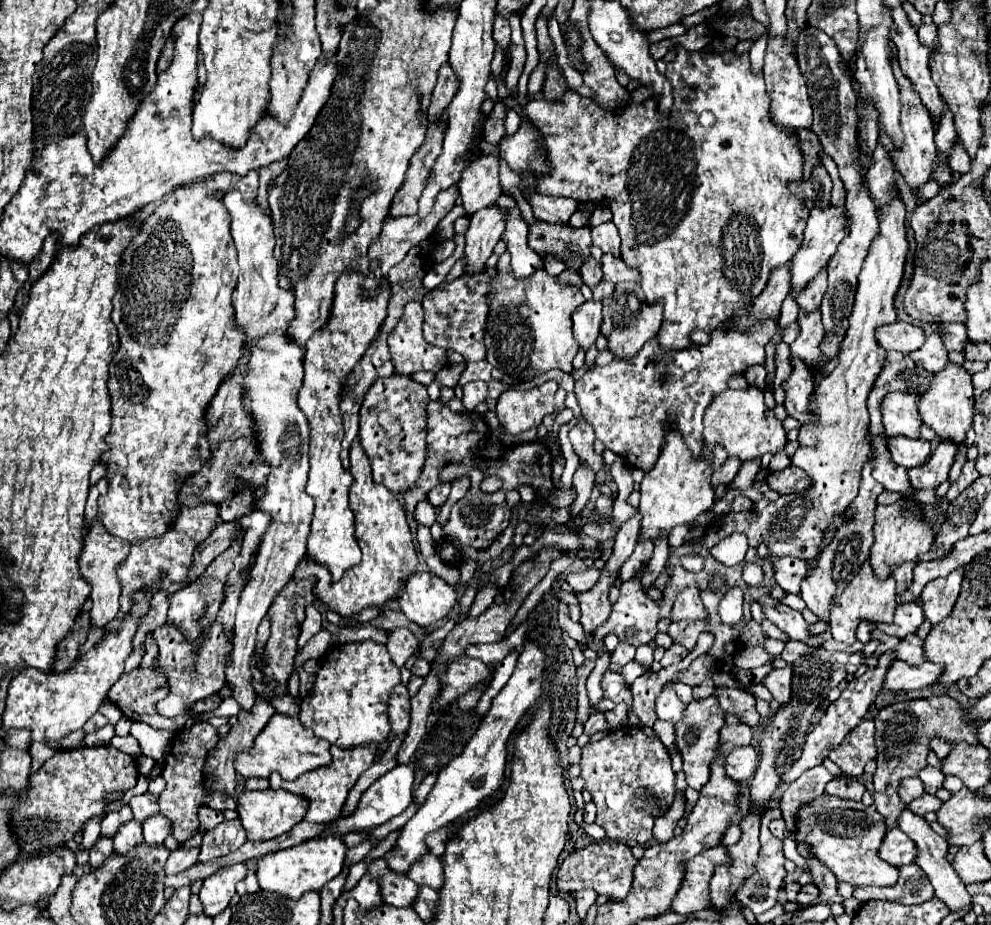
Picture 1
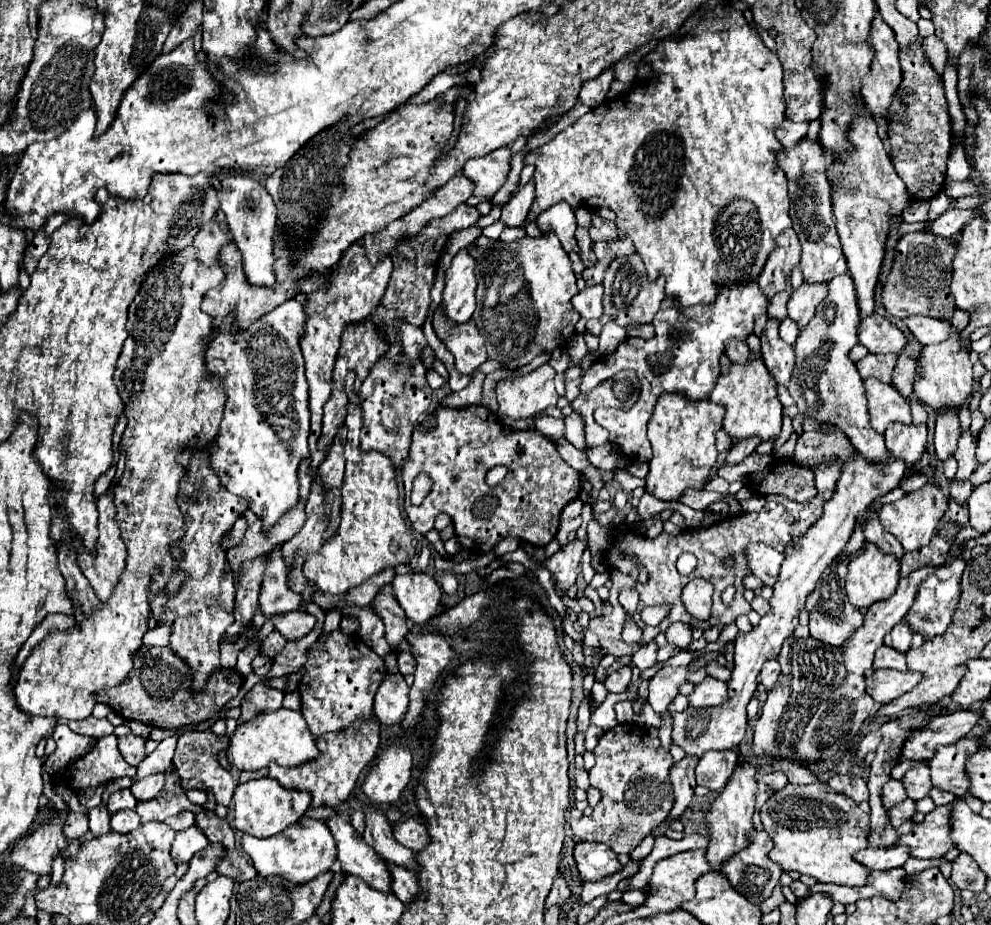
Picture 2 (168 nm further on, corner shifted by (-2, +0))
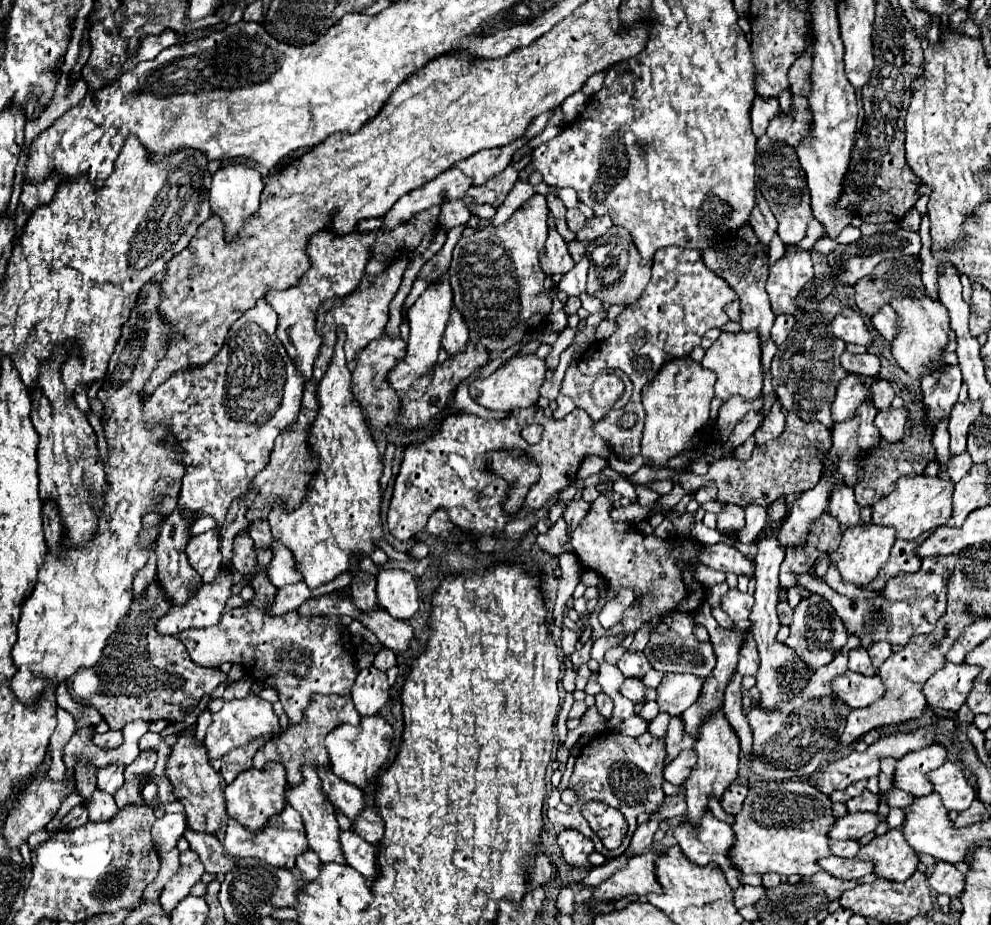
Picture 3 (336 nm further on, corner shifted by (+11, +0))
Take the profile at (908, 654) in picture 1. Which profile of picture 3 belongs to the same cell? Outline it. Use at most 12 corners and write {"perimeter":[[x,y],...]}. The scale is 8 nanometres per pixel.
{"perimeter":[[863,648],[849,652],[849,670],[875,674],[869,654]]}

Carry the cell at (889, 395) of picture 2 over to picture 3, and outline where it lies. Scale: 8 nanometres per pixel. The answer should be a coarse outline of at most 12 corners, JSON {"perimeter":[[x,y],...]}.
{"perimeter":[[849,374],[837,386],[833,420],[853,418],[869,398],[857,374]]}

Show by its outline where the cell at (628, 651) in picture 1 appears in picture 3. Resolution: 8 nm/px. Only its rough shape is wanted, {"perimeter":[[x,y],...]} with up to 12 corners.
{"perimeter":[[607,694],[595,698],[601,718],[613,712],[613,700]]}

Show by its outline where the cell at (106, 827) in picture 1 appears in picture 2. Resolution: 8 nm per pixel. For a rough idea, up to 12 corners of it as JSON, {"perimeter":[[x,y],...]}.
{"perimeter":[[130,788],[112,792],[106,808],[110,816],[118,810],[136,808]]}

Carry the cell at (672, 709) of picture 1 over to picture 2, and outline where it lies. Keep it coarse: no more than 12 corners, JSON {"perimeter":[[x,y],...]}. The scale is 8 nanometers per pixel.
{"perimeter":[[718,652],[694,658],[688,666],[664,666],[648,686],[648,704],[668,712],[688,676]]}

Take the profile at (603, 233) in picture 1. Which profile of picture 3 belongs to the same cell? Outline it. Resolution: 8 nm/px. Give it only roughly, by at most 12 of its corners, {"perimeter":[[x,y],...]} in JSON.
{"perimeter":[[579,208],[567,210],[567,226],[573,234],[583,228],[587,218]]}

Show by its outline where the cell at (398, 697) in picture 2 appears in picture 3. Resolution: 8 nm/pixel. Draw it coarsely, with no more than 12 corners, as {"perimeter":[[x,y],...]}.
{"perimeter":[[361,670],[351,698],[361,716],[377,714],[389,698],[385,672]]}

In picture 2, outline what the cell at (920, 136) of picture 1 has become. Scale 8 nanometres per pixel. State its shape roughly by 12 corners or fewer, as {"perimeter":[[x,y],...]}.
{"perimeter":[[876,14],[870,44],[876,50],[862,96],[872,116],[888,116],[902,82],[898,42]]}

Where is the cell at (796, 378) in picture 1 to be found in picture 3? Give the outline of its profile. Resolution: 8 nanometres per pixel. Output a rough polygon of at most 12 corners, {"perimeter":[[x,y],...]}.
{"perimeter":[[745,224],[705,248],[705,266],[737,292],[739,324],[769,338],[769,256]]}

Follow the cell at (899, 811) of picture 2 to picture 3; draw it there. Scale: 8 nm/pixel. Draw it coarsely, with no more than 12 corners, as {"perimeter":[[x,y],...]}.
{"perimeter":[[869,812],[845,814],[829,828],[831,840],[859,840],[879,826]]}

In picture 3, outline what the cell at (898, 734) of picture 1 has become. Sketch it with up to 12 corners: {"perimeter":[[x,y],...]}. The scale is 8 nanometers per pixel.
{"perimeter":[[831,840],[831,854],[853,858],[859,852],[855,840]]}

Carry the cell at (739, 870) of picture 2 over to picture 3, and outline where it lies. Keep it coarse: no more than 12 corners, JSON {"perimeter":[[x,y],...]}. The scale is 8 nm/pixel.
{"perimeter":[[705,812],[697,824],[681,820],[677,844],[695,864],[717,862],[731,888],[739,870],[727,858],[733,830]]}

